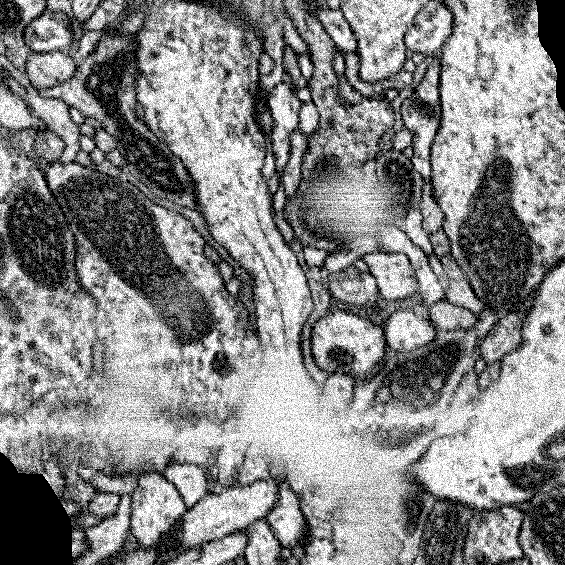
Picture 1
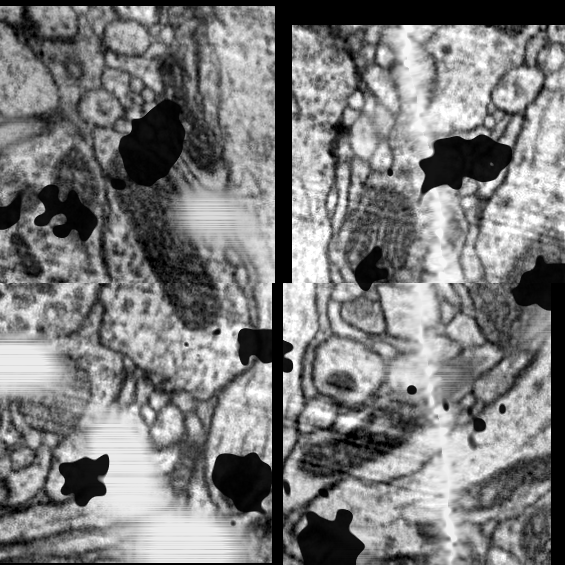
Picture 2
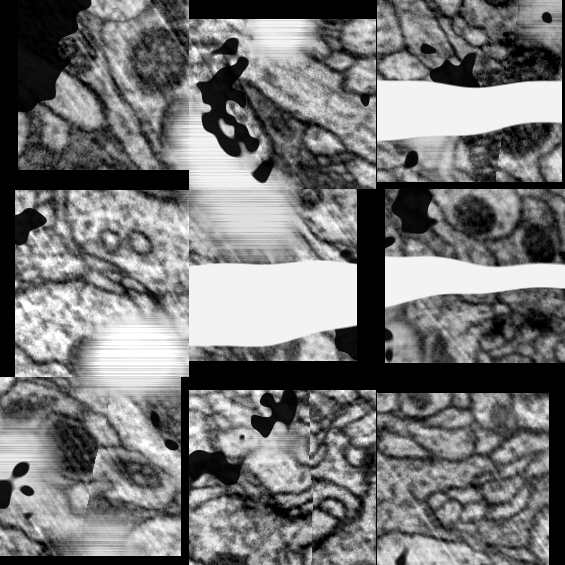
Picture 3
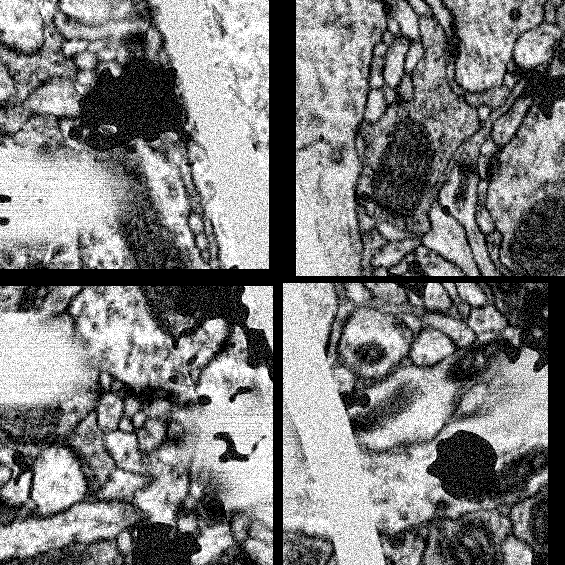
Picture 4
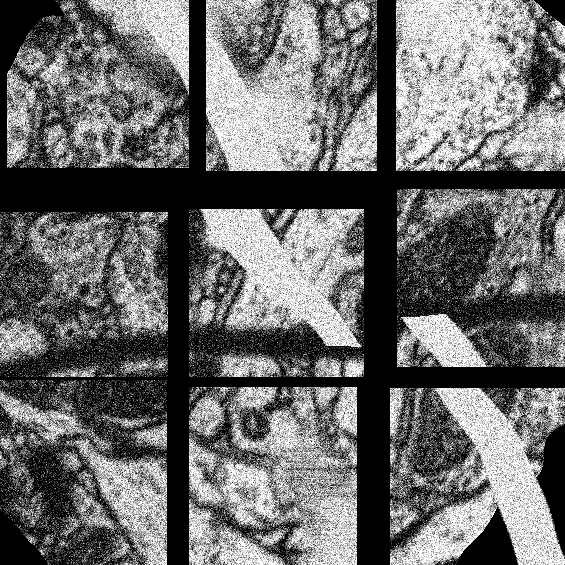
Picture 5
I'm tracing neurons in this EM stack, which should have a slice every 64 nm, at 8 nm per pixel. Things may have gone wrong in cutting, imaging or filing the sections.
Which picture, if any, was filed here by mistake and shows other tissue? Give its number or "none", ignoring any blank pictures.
3

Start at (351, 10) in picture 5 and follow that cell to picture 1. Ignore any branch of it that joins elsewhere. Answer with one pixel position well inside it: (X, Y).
(106, 143)

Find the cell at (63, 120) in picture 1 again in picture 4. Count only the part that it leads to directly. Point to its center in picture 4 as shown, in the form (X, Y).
(71, 48)

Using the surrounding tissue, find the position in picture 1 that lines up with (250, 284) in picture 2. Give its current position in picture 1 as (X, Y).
(235, 286)

